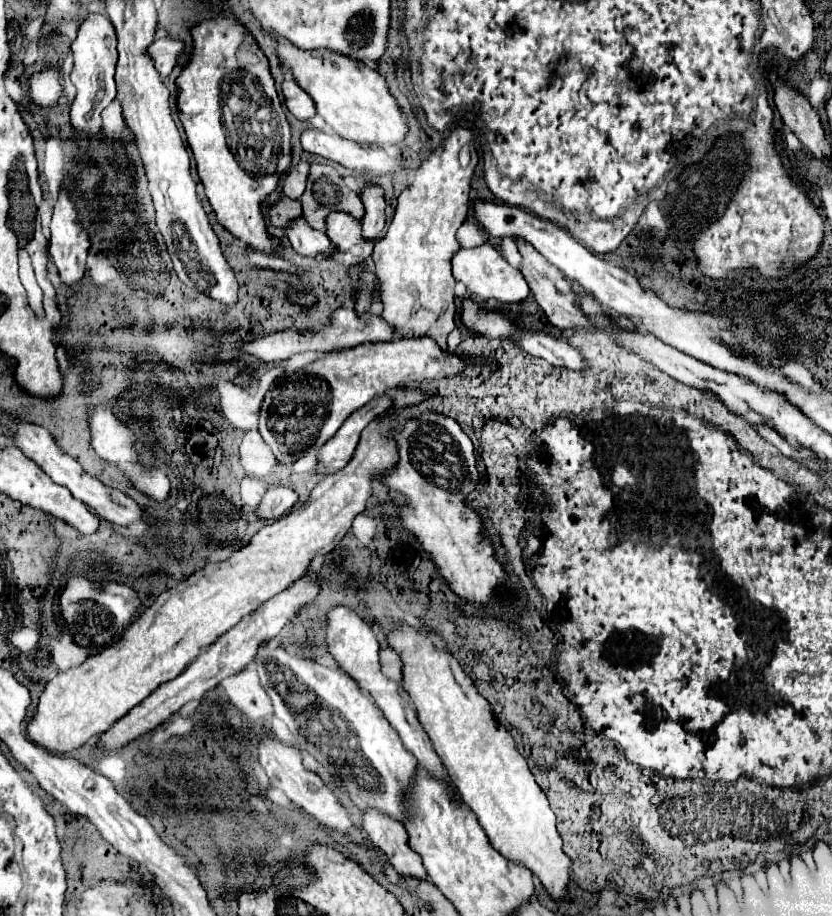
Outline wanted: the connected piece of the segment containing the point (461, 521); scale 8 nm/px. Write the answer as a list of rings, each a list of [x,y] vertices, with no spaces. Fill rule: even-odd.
[[[427,413],[421,415],[419,419],[409,419],[403,423],[403,431],[397,433],[397,443],[399,443],[399,465],[391,471],[383,473],[383,483],[389,487],[389,497],[399,509],[399,517],[403,519],[403,527],[417,535],[419,543],[425,547],[425,551],[433,557],[439,575],[445,577],[451,585],[451,589],[467,599],[475,601],[479,605],[489,605],[493,603],[493,589],[501,579],[507,579],[507,573],[503,571],[503,565],[495,561],[493,547],[489,537],[485,535],[485,529],[481,525],[479,515],[469,507],[467,497],[475,491],[479,483],[479,473],[477,473],[477,459],[473,455],[473,443],[471,439],[463,433],[463,429],[445,415],[437,413]]]

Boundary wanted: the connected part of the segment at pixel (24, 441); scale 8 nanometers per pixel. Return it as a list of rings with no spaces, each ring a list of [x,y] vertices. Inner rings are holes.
[[[17,421],[15,423],[17,431],[15,431],[15,445],[29,457],[33,459],[37,465],[41,465],[41,469],[53,479],[57,481],[59,485],[67,487],[71,491],[71,495],[79,501],[83,501],[87,507],[91,507],[101,519],[107,519],[107,521],[113,521],[113,523],[119,523],[119,525],[129,525],[133,521],[145,521],[145,513],[143,509],[133,501],[129,499],[125,493],[117,491],[117,489],[111,489],[107,485],[103,485],[99,479],[83,473],[81,465],[69,457],[67,453],[63,453],[59,449],[59,445],[55,443],[55,439],[51,437],[51,433],[39,425],[33,425],[33,423],[23,423],[23,421]]]

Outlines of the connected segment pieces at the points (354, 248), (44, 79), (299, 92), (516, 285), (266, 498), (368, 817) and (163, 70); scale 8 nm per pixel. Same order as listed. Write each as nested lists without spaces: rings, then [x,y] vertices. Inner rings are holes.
[[[329,213],[327,215],[327,237],[335,245],[335,253],[331,255],[333,261],[343,265],[357,265],[365,261],[371,251],[373,243],[367,243],[361,235],[361,223],[351,217],[349,213]]]
[[[53,69],[35,73],[31,77],[31,99],[39,107],[51,107],[63,97],[63,85],[61,85],[61,75]]]
[[[293,79],[283,81],[283,99],[285,99],[285,107],[289,109],[289,113],[301,121],[315,117],[317,113],[313,99]]]
[[[485,243],[481,247],[475,247],[475,249],[459,249],[459,253],[453,257],[453,275],[479,301],[495,299],[499,303],[509,305],[509,303],[519,303],[519,301],[527,299],[527,295],[529,295],[529,285],[527,285],[523,273],[517,271],[515,267],[511,267],[497,253],[497,249],[493,249],[489,243]]]
[[[275,485],[275,487],[267,489],[267,493],[263,495],[255,515],[265,517],[265,513],[289,513],[295,503],[297,503],[295,491],[281,487],[281,485]]]
[[[367,807],[363,809],[363,829],[373,845],[377,845],[389,857],[389,863],[399,875],[427,879],[421,857],[417,857],[415,851],[409,847],[407,831],[399,821],[379,813],[377,809]]]
[[[157,39],[151,47],[149,47],[149,55],[155,61],[157,71],[161,73],[161,77],[167,77],[173,67],[177,65],[179,57],[185,53],[187,45],[181,39]]]

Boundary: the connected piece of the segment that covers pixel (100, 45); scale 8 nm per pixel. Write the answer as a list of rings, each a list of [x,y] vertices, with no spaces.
[[[105,11],[91,13],[79,27],[77,39],[71,45],[73,57],[75,57],[75,69],[71,73],[71,79],[77,87],[77,97],[71,105],[71,127],[75,139],[89,139],[97,137],[101,133],[101,111],[115,99],[115,63],[117,63],[117,39],[113,25]]]

